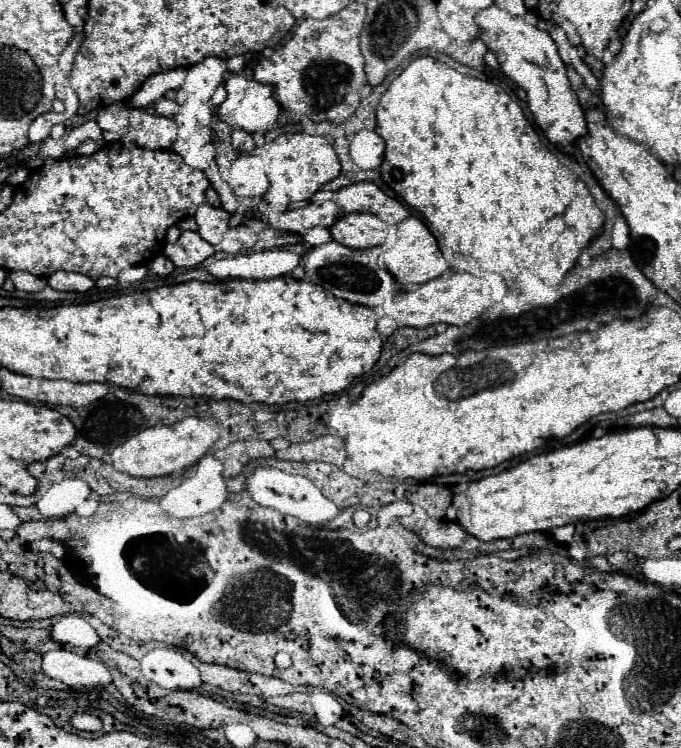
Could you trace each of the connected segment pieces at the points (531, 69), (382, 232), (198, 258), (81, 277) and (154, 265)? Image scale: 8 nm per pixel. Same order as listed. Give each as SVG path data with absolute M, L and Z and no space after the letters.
M496 4L478 12L476 24L478 36L496 54L503 73L516 85L524 88L530 110L548 140L564 148L564 152L572 154L576 138L586 134L586 120L576 92L566 76L566 64L562 62L550 34L528 24L524 18L498 8Z
M342 214L338 222L330 228L336 242L350 246L354 250L378 246L386 242L388 224L382 222L376 214Z
M186 230L182 232L182 236L178 238L178 242L174 244L166 244L164 254L182 268L194 268L200 262L204 262L208 256L212 256L216 252L216 248L212 244L208 244L206 240L202 240L196 232Z
M58 270L48 278L48 284L54 290L64 290L64 292L88 292L95 287L92 278L86 278L86 274L70 274L66 270Z
M164 254L153 258L147 266L151 271L162 278L168 276L168 274L174 270L174 264L172 264Z

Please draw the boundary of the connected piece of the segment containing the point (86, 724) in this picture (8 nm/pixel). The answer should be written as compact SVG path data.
M86 712L72 716L72 726L74 726L76 730L88 730L88 732L98 732L98 730L102 730L102 722L100 722L96 716L86 714Z

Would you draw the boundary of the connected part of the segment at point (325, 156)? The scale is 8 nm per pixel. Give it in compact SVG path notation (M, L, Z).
M294 132L294 134L282 134L276 140L268 142L266 146L268 162L268 180L270 190L266 194L266 200L274 206L288 206L292 202L310 200L312 194L332 178L340 176L342 164L332 148L332 144L324 136L312 136L306 132Z

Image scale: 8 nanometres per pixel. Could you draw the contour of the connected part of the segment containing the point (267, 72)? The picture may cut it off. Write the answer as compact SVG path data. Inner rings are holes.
M352 2L344 10L324 20L306 18L298 22L292 38L274 50L270 58L260 58L254 64L254 78L272 86L276 100L292 114L308 116L312 122L332 120L342 122L354 114L360 104L360 92L368 82L364 58L358 46L366 6Z

